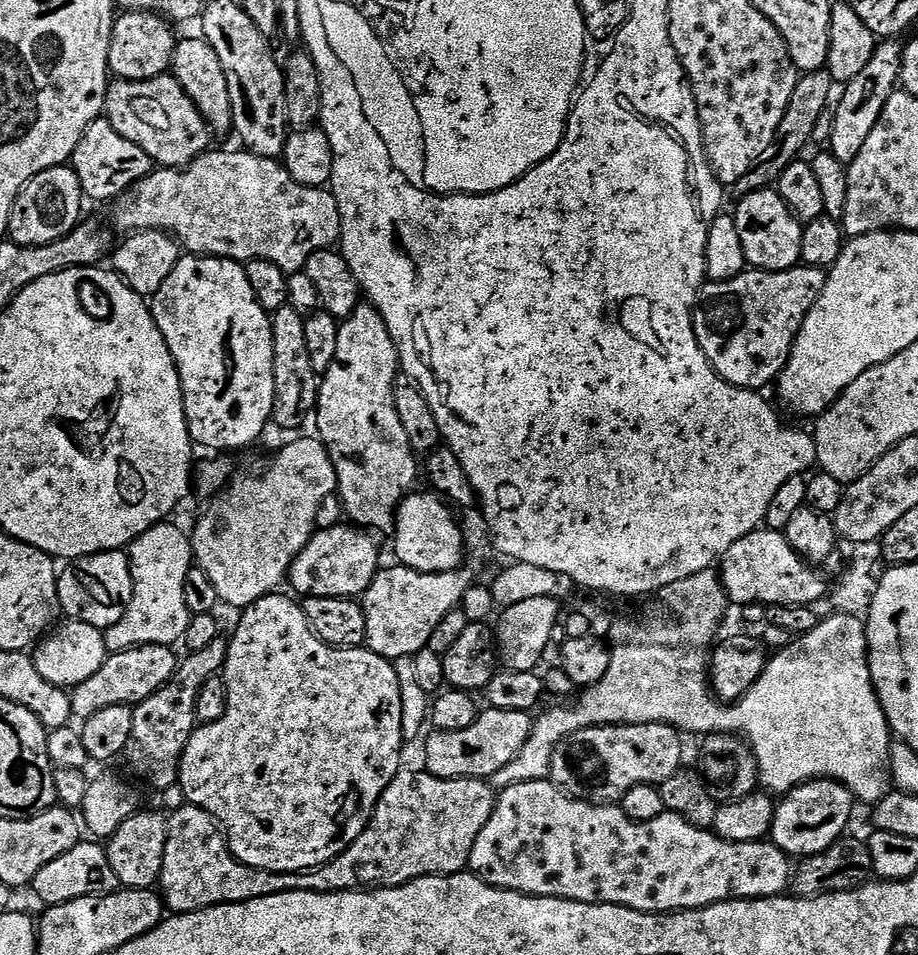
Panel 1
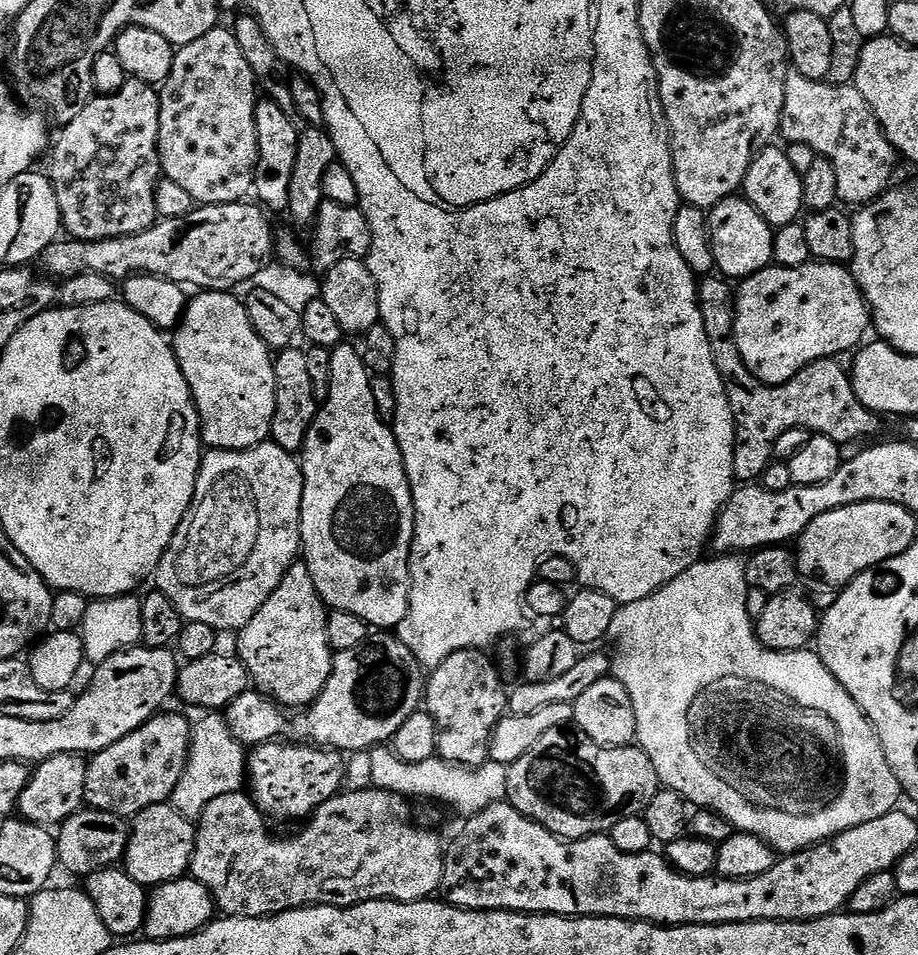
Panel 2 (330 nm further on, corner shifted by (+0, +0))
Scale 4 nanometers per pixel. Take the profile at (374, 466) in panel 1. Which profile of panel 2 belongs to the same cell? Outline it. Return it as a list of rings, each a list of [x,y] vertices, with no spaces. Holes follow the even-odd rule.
[[[345,342],[332,349],[330,382],[326,393],[328,401],[325,404],[323,401],[319,405],[314,422],[306,434],[306,442],[302,453],[304,493],[302,494],[302,514],[300,515],[302,563],[310,570],[310,578],[314,578],[314,586],[329,609],[345,612],[346,614],[355,614],[357,618],[362,618],[376,630],[395,630],[402,622],[402,618],[406,618],[408,603],[410,602],[410,566],[408,563],[410,562],[410,550],[412,549],[412,539],[416,529],[416,511],[414,510],[406,466],[402,462],[402,450],[396,441],[396,433],[389,425],[388,428],[384,425],[387,424],[385,417],[381,416],[374,402],[373,373],[364,365],[361,349],[357,345],[355,348],[351,343]]]

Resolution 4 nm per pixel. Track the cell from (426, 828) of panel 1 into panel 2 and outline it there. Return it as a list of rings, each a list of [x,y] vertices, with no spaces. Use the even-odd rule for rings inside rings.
[[[374,787],[358,790],[357,792],[341,791],[339,794],[330,797],[322,806],[316,808],[307,823],[301,827],[305,828],[297,836],[288,836],[283,840],[282,837],[275,836],[268,829],[270,827],[269,821],[264,813],[260,811],[259,806],[256,805],[255,799],[251,795],[244,795],[243,791],[234,794],[222,794],[222,798],[214,798],[214,802],[210,802],[210,806],[206,806],[206,810],[202,810],[202,814],[198,817],[196,849],[192,855],[191,879],[202,882],[202,886],[206,886],[206,890],[210,890],[212,901],[225,917],[262,918],[263,916],[277,916],[295,908],[315,908],[317,906],[350,908],[354,904],[365,904],[371,900],[401,900],[409,904],[415,900],[426,900],[435,897],[440,891],[446,851],[445,841],[440,841],[434,833],[427,832],[426,829],[419,828],[418,825],[411,824],[408,821],[409,801],[403,796],[393,792],[383,792]]]

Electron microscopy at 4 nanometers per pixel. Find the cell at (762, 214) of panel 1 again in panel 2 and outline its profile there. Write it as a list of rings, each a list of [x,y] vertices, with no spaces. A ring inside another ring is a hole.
[[[743,195],[728,196],[711,209],[708,232],[712,235],[715,271],[729,281],[744,280],[773,263],[775,231]]]

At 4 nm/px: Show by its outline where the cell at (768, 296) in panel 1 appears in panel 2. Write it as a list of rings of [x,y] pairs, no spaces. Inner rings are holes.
[[[809,262],[802,266],[763,268],[739,281],[734,292],[734,303],[734,338],[738,354],[748,367],[748,372],[763,384],[785,384],[794,378],[794,374],[814,362],[839,357],[839,352],[851,353],[865,343],[864,335],[870,332],[868,303],[851,271],[842,264]]]

